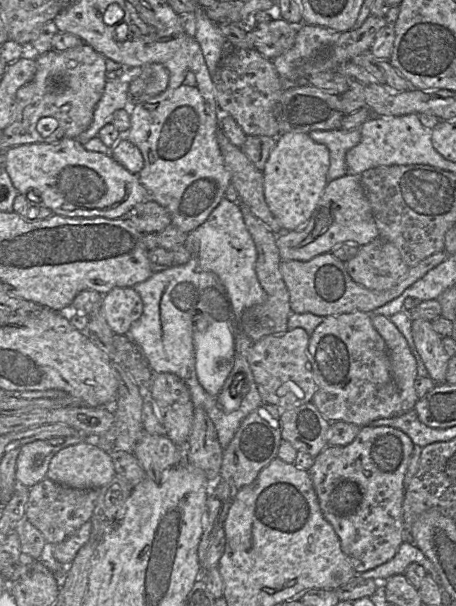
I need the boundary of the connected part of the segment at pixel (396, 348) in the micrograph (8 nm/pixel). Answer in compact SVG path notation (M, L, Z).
M375 315L372 324L384 339L390 358L391 374L401 397L400 413L403 415L414 409L419 397L415 390L418 378L417 362L404 335L389 317Z

